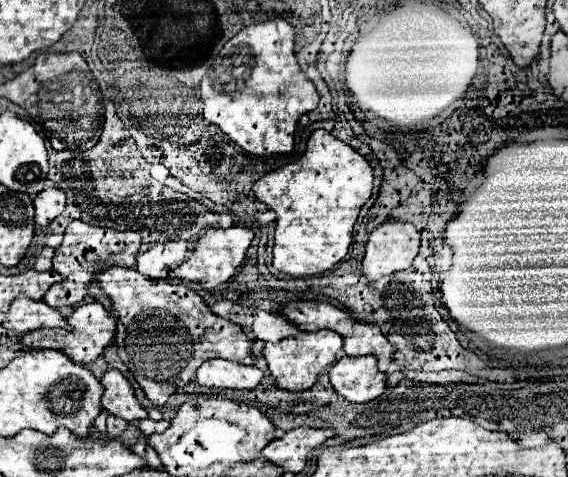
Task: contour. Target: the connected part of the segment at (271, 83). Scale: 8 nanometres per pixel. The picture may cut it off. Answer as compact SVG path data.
M278 17L272 21L248 25L230 41L240 41L240 45L248 45L248 49L252 49L252 77L248 77L248 85L244 85L244 89L236 89L236 93L216 93L216 89L206 81L204 85L198 81L196 103L202 111L202 117L210 121L214 129L226 133L240 149L250 155L268 157L290 153L294 147L294 129L300 115L316 109L318 105L318 91L314 83L304 77L294 57L292 25Z

